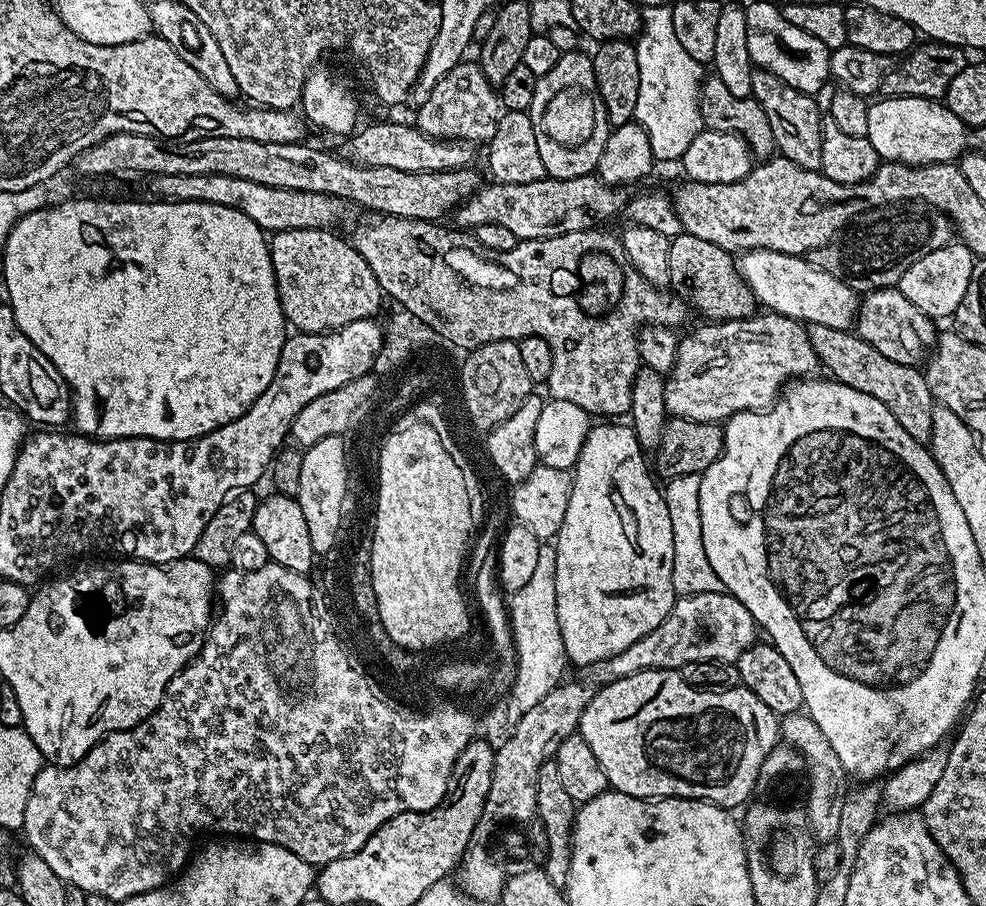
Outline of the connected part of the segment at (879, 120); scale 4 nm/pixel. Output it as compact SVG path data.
M880 98L868 110L867 138L878 150L881 161L897 164L946 164L959 161L965 152L969 151L968 135L970 129L956 116L949 113L943 106L934 106L930 100L890 100Z

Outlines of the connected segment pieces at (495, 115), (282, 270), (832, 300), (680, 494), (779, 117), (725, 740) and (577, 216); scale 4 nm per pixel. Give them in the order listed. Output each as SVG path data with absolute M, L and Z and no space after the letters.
M461 62L443 76L430 90L424 100L419 101L420 113L414 119L415 127L438 140L467 140L469 142L487 142L494 138L498 122L502 115L502 105L497 89L489 83L486 74L482 74L479 63Z
M328 228L280 231L269 239L269 248L284 319L291 327L292 324L296 327L293 329L297 333L334 332L350 322L370 320L377 315L375 312L379 310L382 301L378 280L366 260L345 237L340 238Z
M754 250L739 257L740 277L750 286L757 305L764 304L769 313L789 316L805 325L821 324L835 328L853 327L858 311L858 296L850 286L818 270L804 256L791 256L774 250Z
M702 474L680 475L676 479L667 481L662 490L673 531L674 565L671 570L671 581L677 597L725 591L724 583L718 578L718 574L714 573L709 559L706 558L705 546L702 543L701 478Z
M763 70L753 71L751 97L766 114L770 130L774 130L776 152L806 170L819 172L822 162L822 108L816 105L817 97L794 90L794 86Z
M655 668L646 670L638 674L630 674L626 678L611 680L607 684L597 687L590 699L589 704L582 710L578 734L594 750L594 758L598 758L598 766L606 774L609 785L619 794L630 794L631 796L643 796L645 798L683 798L685 801L709 800L712 804L719 804L720 807L729 810L736 810L736 807L747 805L749 803L752 791L755 790L756 784L761 783L760 771L762 762L766 762L766 754L781 739L780 720L775 712L762 702L746 687L739 688L722 688L719 690L705 690L690 686L682 679L679 671L670 668Z
M579 176L578 178L566 178L565 180L553 180L545 178L538 182L526 182L525 184L501 184L488 182L475 192L470 199L464 201L455 209L454 217L461 229L475 230L483 224L497 224L506 226L506 230L512 231L517 241L541 240L542 238L554 238L558 234L570 234L581 232L583 228L594 228L603 225L603 220L608 220L616 211L623 209L626 204L626 196L623 196L619 187L604 183L599 176Z

